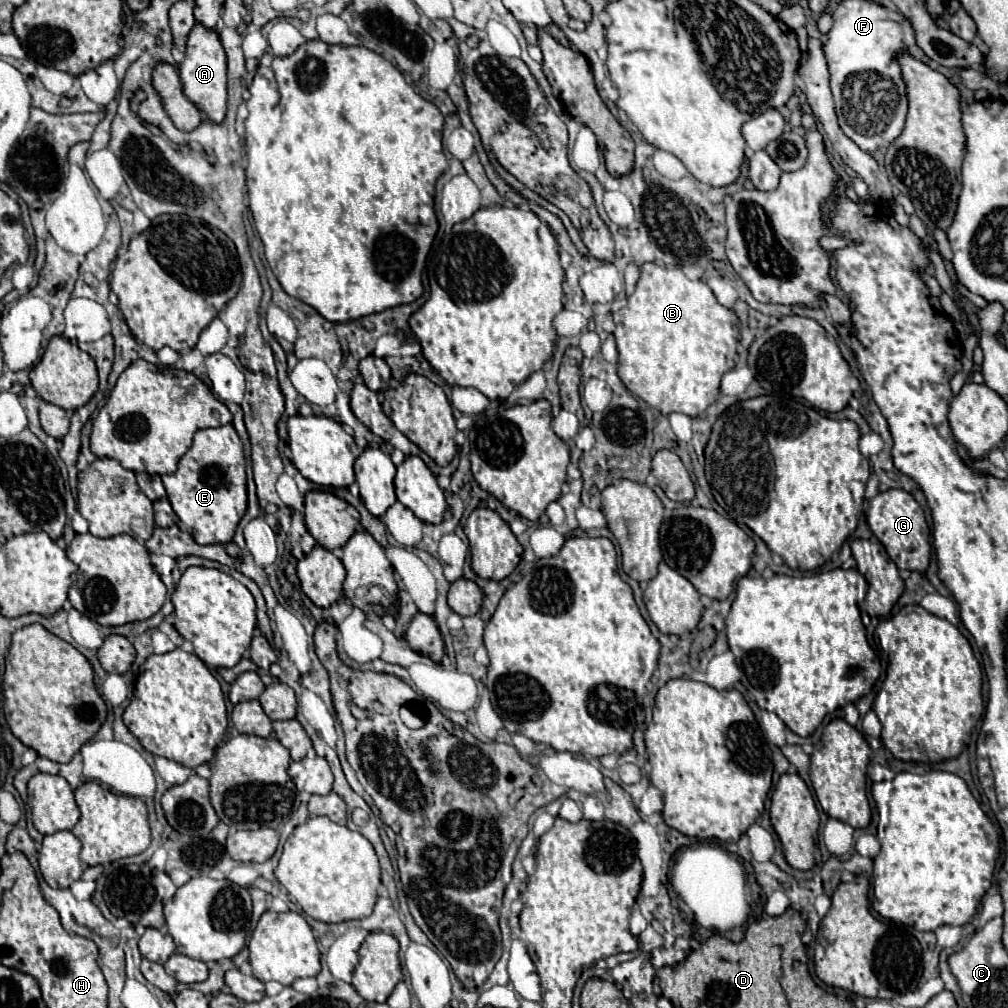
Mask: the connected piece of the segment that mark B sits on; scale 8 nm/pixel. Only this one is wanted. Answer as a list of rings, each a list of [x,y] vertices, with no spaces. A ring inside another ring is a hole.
[[[645,263],[641,267],[641,279],[635,293],[627,297],[627,305],[613,313],[615,341],[619,349],[619,377],[623,385],[649,407],[661,415],[673,411],[689,417],[701,417],[719,395],[721,377],[735,367],[737,343],[739,343],[739,319],[737,315],[719,305],[713,291],[703,281],[691,281],[681,269],[661,267],[657,263]]]

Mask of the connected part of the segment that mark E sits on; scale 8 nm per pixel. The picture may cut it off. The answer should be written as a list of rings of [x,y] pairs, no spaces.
[[[233,425],[197,431],[193,445],[179,461],[177,473],[161,479],[173,511],[199,545],[225,545],[233,539],[237,523],[247,509],[243,443]]]

